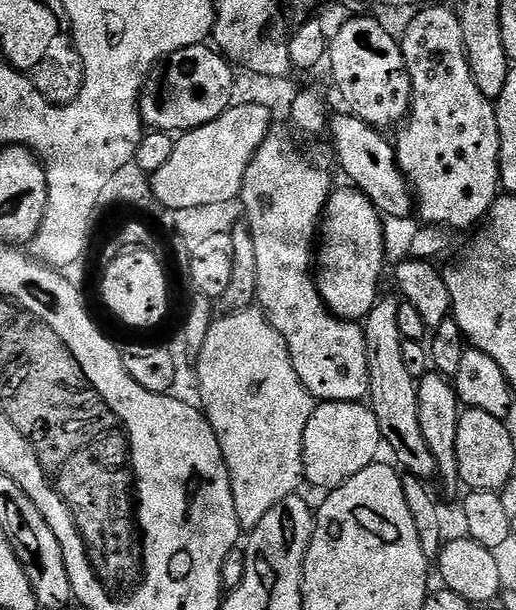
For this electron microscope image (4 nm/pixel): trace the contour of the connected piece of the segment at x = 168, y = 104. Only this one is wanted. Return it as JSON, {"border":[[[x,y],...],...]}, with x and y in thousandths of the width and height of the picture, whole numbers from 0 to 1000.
{"border":[[[386,70],[347,80],[285,126],[269,161],[269,184],[293,213],[347,220],[411,200],[450,172],[453,110],[415,77]]]}

